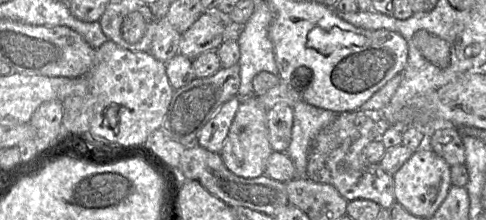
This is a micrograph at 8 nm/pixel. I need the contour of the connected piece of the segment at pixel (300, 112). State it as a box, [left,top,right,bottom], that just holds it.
[286,101,340,178]

